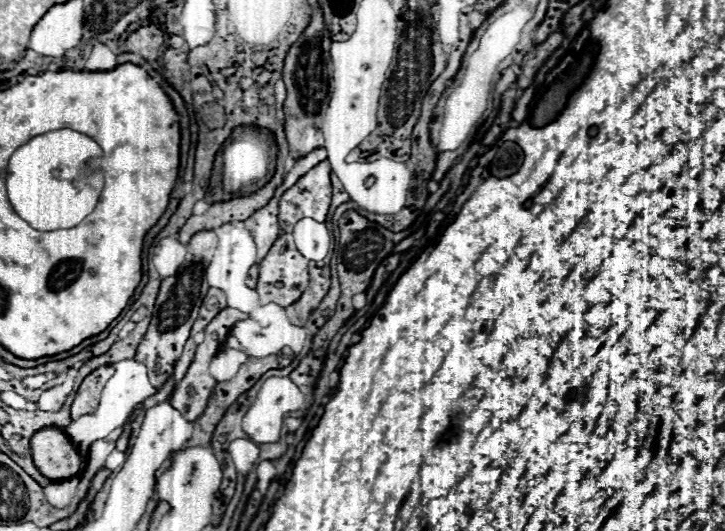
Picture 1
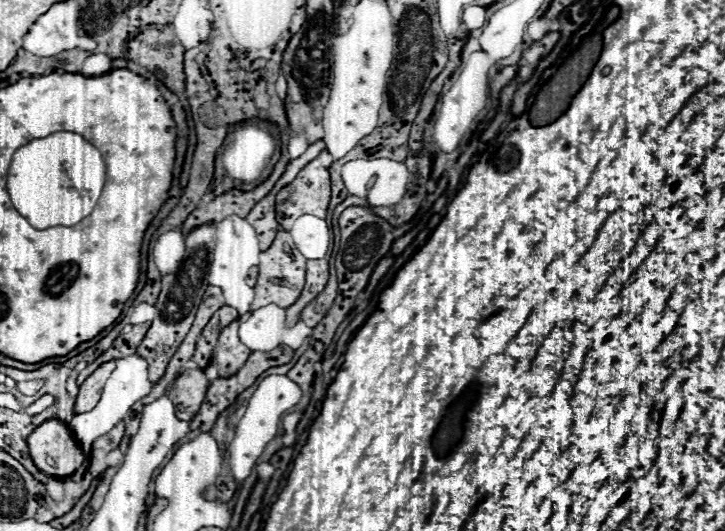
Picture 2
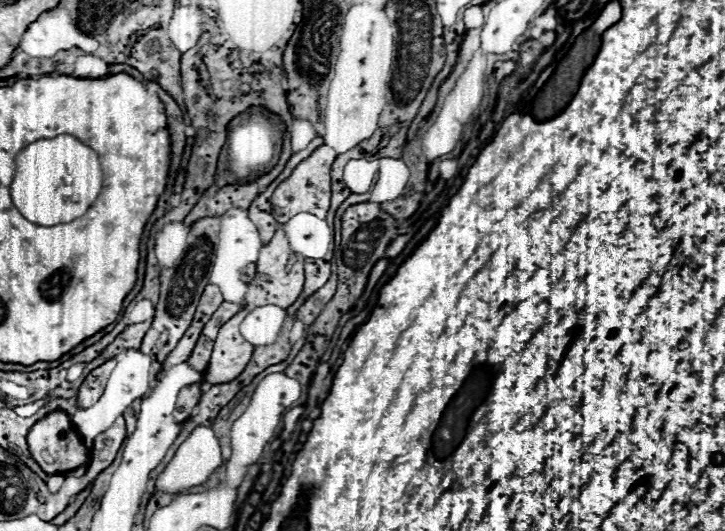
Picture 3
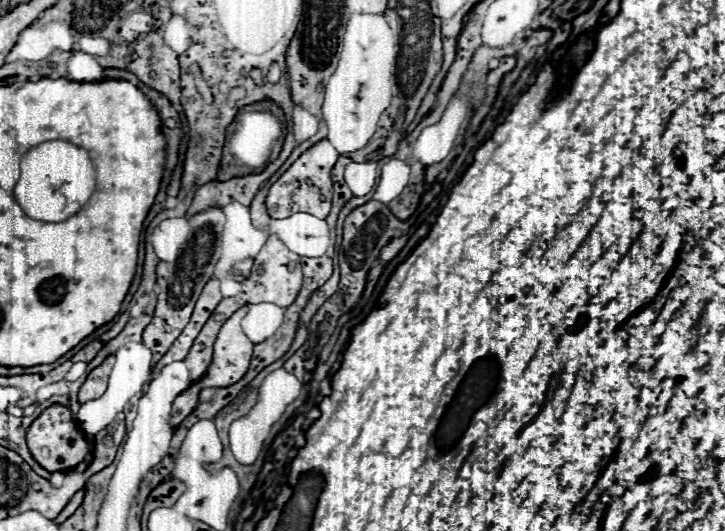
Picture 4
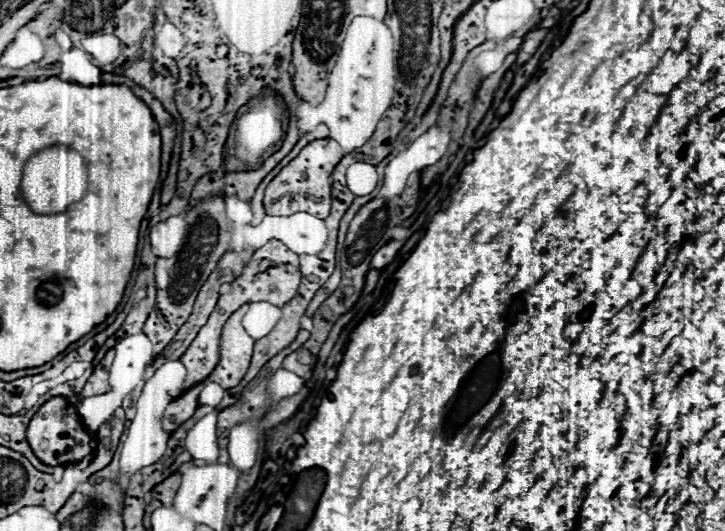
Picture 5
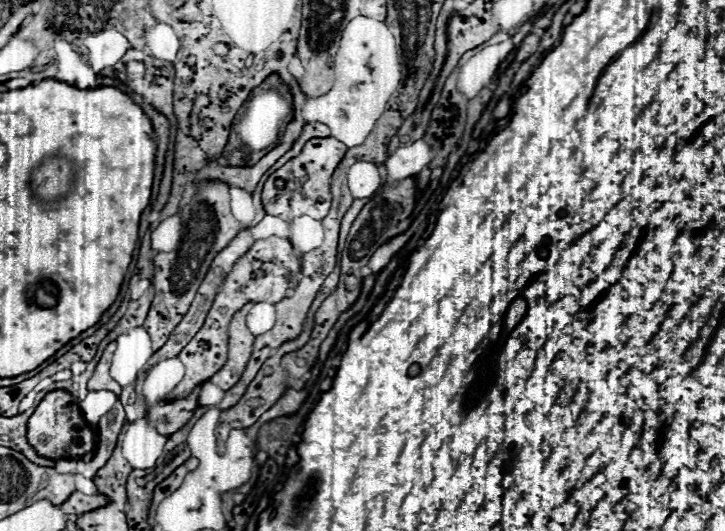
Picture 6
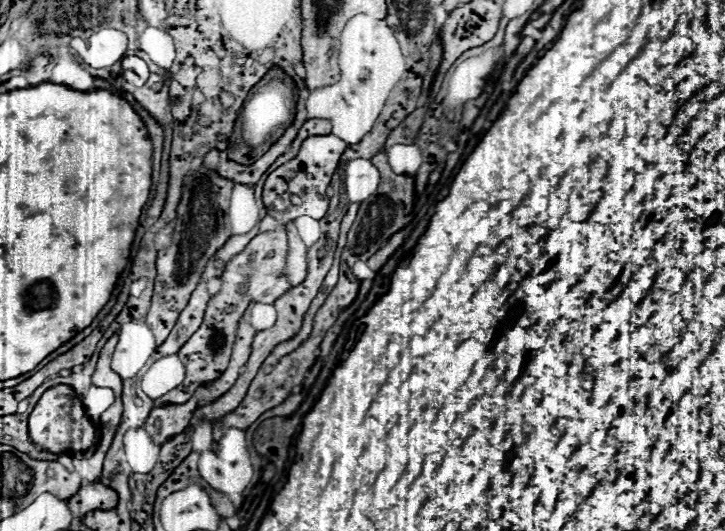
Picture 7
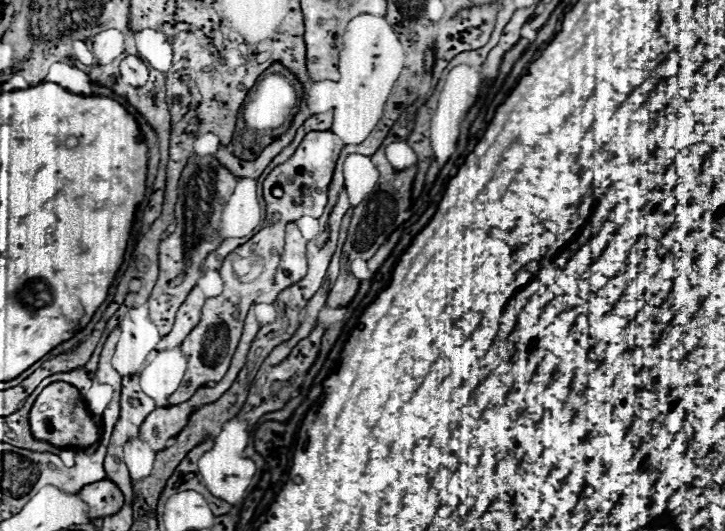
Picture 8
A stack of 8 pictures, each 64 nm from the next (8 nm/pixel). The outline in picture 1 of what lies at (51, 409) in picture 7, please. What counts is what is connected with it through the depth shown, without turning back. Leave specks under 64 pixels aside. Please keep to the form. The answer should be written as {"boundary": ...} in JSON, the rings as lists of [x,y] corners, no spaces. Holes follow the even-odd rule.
{"boundary":[[[46,426],[30,438],[36,468],[50,480],[66,480],[80,470],[80,454],[62,428]]]}

